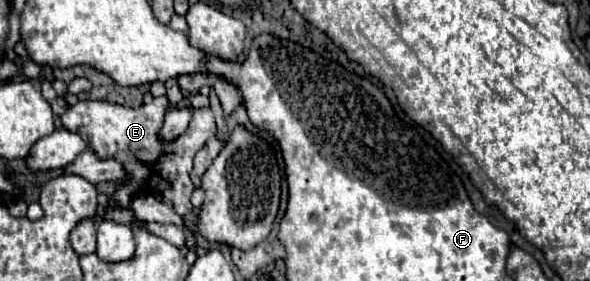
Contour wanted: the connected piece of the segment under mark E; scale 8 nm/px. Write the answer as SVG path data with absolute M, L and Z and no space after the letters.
M155 97L149 105L141 105L137 109L127 109L123 105L107 101L79 101L77 105L67 107L67 111L61 115L61 125L73 133L79 133L99 157L113 157L125 167L129 181L125 185L119 185L115 193L115 199L121 207L127 207L137 191L143 193L155 189L161 193L163 203L173 207L179 215L185 215L193 209L189 203L193 195L189 173L193 169L195 153L205 147L211 135L215 135L215 119L209 107L193 109L193 119L187 131L179 139L163 143L159 139L159 129L167 107L167 97Z

